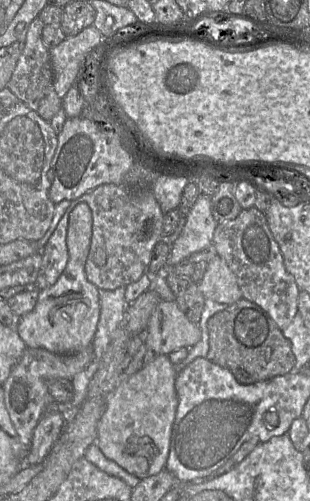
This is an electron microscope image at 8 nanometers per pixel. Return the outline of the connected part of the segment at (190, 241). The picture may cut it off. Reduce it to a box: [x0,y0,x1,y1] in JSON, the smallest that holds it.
[167,195,217,267]

